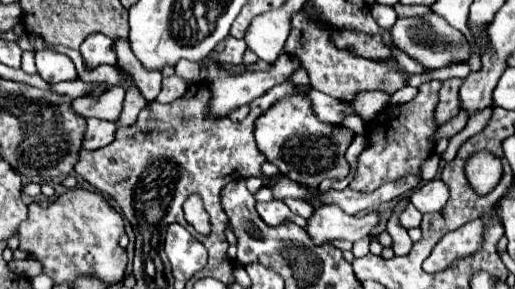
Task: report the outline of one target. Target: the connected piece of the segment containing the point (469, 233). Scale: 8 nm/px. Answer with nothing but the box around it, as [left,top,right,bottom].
[423,215,491,273]

